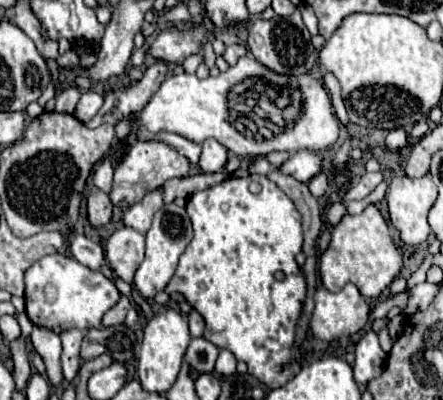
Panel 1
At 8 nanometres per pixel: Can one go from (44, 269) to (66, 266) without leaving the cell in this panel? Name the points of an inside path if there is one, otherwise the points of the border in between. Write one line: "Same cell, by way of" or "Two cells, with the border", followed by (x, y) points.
Same cell, by way of (62, 275)

